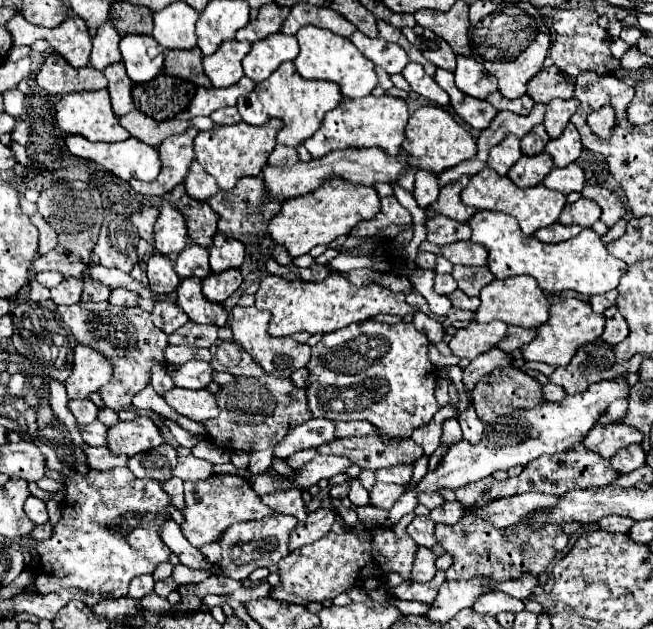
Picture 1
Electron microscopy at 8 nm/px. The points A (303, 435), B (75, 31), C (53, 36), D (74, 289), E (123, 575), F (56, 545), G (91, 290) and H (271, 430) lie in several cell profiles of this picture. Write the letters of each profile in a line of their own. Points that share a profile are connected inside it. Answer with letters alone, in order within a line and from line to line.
A
B C
D
E F
G
H

